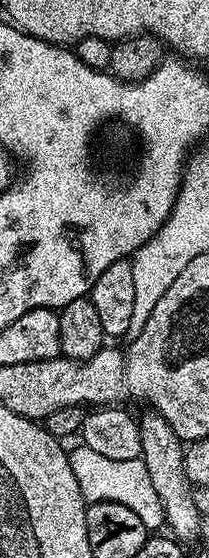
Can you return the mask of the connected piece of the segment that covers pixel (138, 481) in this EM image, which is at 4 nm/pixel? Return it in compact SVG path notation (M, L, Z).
M77 444L69 450L71 472L75 472L75 480L79 480L79 488L83 492L86 503L114 502L127 504L139 520L149 527L150 531L157 532L165 526L165 513L159 495L151 484L151 476L147 472L147 464L140 458L135 460L111 460L107 456L99 456L99 452L91 452L84 444Z

